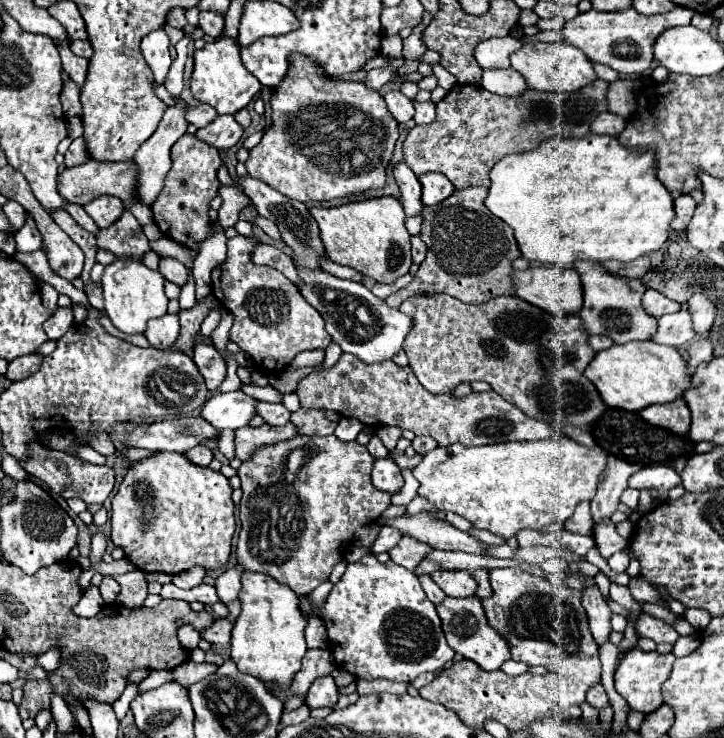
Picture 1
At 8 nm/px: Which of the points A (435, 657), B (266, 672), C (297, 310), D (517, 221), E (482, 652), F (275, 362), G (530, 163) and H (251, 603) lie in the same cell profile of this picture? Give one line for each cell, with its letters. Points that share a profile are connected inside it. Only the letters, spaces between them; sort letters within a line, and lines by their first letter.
A
B H
C F
D G
E

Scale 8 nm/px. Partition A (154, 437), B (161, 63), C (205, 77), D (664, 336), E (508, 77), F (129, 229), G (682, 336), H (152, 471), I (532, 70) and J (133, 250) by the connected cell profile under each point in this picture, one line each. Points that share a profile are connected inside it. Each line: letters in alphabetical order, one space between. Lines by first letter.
A
B
C
D G
E
F J
H
I

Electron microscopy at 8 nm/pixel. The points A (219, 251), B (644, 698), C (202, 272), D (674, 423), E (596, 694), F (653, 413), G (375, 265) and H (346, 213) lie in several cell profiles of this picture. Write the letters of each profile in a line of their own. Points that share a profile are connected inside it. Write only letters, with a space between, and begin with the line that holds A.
A C
B
D F
E
G H

